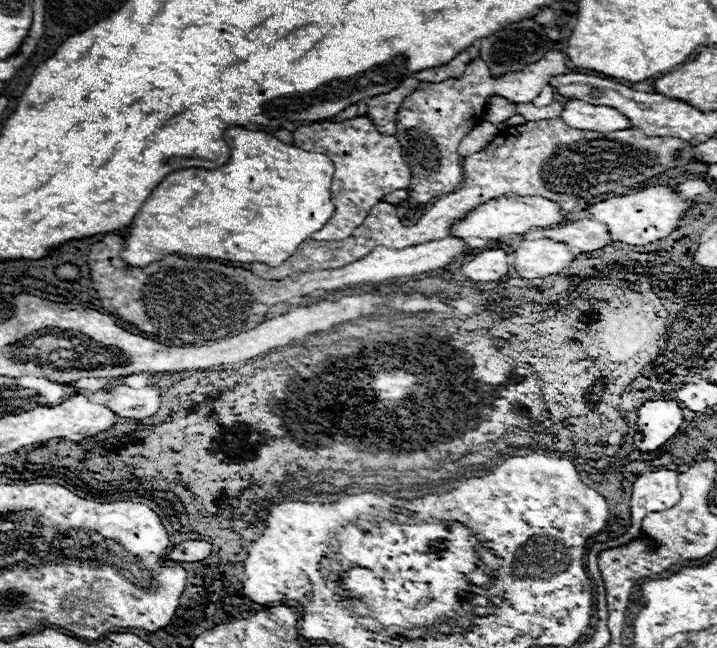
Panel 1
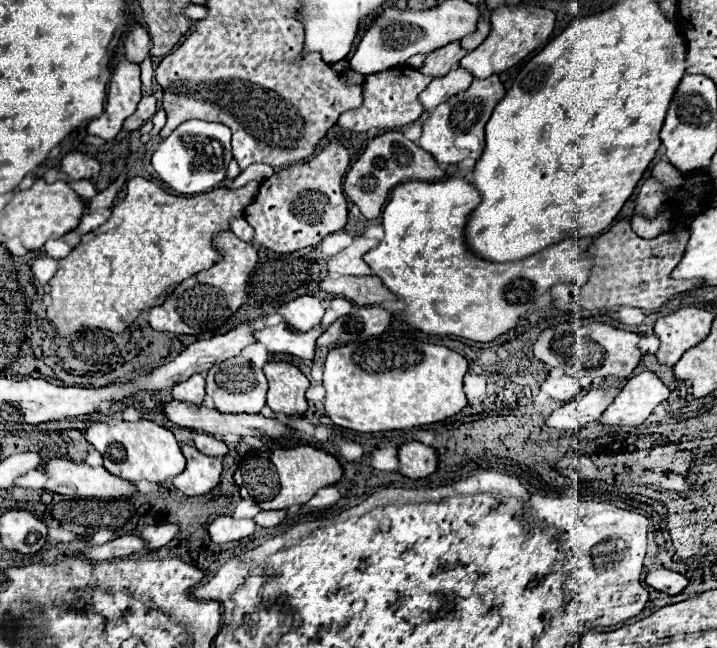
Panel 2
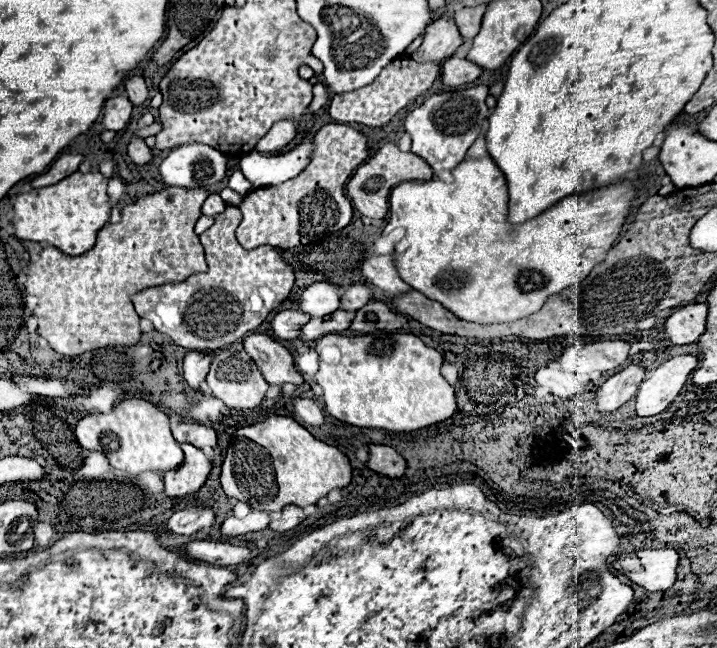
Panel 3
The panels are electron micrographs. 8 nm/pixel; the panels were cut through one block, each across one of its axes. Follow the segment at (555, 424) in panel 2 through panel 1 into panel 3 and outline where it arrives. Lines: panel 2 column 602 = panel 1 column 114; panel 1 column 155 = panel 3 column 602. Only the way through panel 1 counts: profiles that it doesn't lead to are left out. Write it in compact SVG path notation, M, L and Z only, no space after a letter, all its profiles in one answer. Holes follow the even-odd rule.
M632 364L622 372L610 376L596 392L598 412L608 414L624 406L630 398L636 396L636 390L640 388L640 382L644 380L644 376L646 376L646 370L638 364Z

